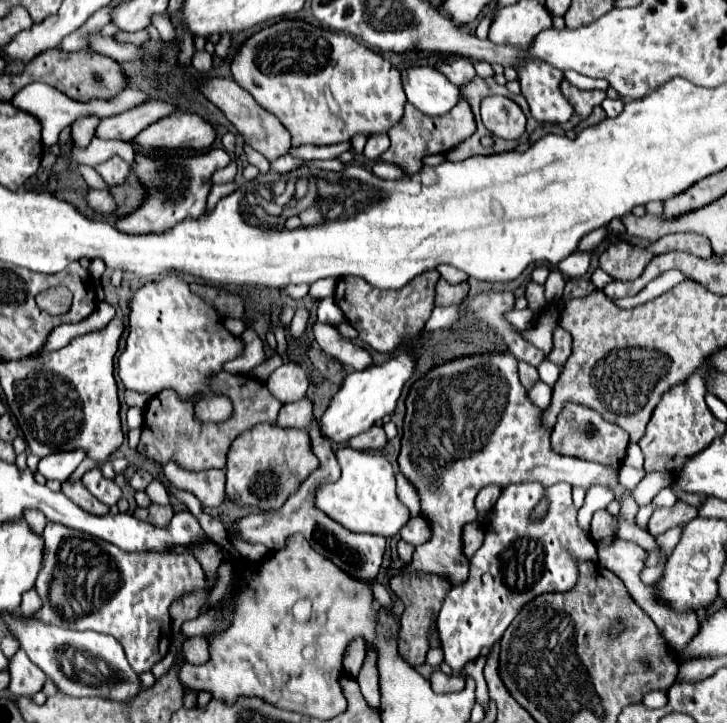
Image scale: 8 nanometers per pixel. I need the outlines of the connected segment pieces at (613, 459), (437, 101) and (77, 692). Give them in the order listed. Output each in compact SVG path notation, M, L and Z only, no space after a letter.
M571 402L563 406L557 424L551 432L551 448L557 454L581 458L587 462L597 462L603 466L611 466L613 470L617 470L623 464L623 458L627 454L627 444L629 444L629 434L625 430L603 420L595 410Z
M411 66L401 72L407 100L427 116L441 116L459 100L459 88L431 66Z
M3 612L5 622L9 624L11 632L17 636L21 648L27 652L29 660L35 662L47 678L55 682L55 686L73 698L97 696L97 698L111 698L113 702L125 704L135 698L141 690L141 680L131 664L123 654L123 646L115 642L115 638L99 632L75 632L65 630L59 626L43 624L37 620L17 620L13 614Z

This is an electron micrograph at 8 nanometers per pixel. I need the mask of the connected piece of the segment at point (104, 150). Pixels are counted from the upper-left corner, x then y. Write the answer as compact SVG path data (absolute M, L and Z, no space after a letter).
M93 138L91 144L83 150L79 146L73 146L73 160L77 164L87 164L87 166L97 166L99 162L105 162L109 156L121 156L123 160L127 160L129 164L133 164L133 146L129 142L121 142L121 140L97 140Z

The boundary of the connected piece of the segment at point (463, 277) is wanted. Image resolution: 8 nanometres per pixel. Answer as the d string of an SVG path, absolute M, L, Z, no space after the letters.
M447 264L437 266L437 272L439 272L447 282L451 282L451 284L459 284L459 282L467 281L467 274L465 274L465 272L455 270L453 266Z

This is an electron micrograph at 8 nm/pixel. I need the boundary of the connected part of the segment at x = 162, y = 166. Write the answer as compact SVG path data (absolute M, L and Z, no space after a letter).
M211 148L205 154L197 156L181 156L167 154L167 158L147 158L137 154L137 166L133 172L147 186L145 204L127 218L117 222L117 230L125 234L163 234L163 230L171 230L171 226L183 222L185 218L199 218L205 212L207 194L211 190L211 174L229 164L229 156L225 150Z

